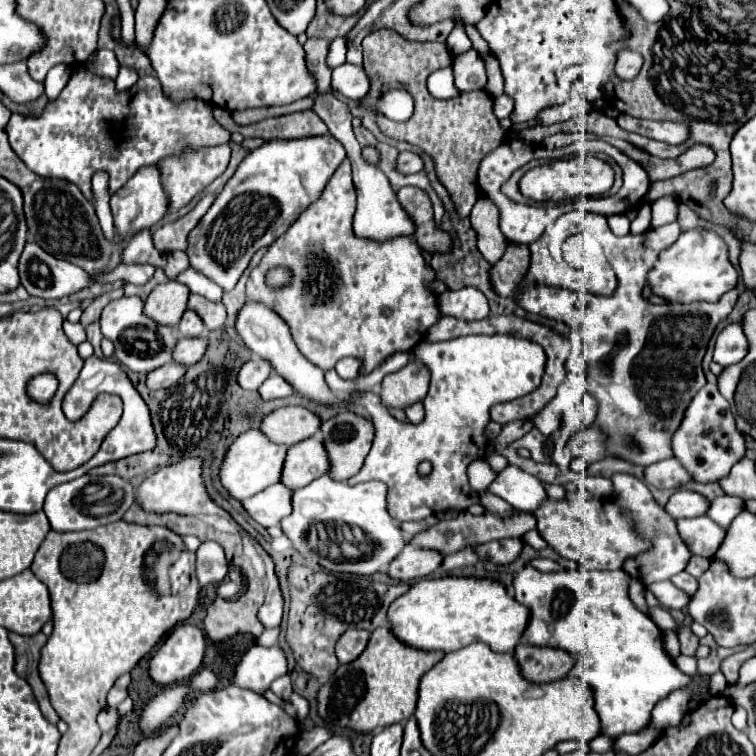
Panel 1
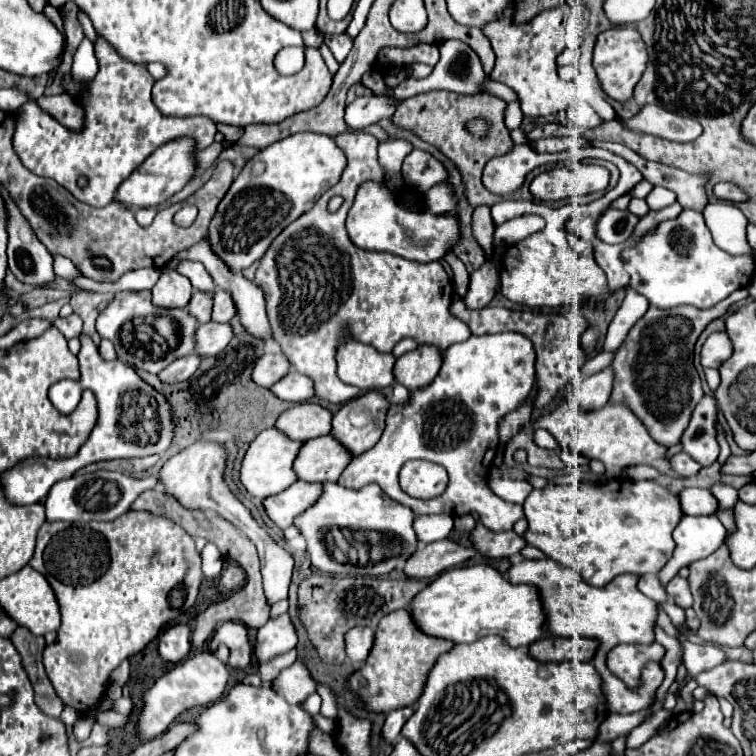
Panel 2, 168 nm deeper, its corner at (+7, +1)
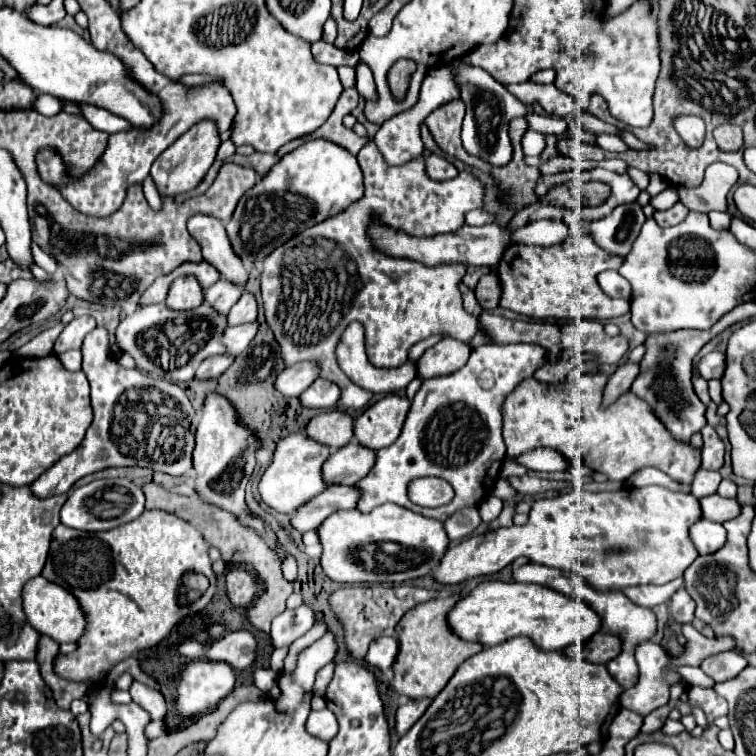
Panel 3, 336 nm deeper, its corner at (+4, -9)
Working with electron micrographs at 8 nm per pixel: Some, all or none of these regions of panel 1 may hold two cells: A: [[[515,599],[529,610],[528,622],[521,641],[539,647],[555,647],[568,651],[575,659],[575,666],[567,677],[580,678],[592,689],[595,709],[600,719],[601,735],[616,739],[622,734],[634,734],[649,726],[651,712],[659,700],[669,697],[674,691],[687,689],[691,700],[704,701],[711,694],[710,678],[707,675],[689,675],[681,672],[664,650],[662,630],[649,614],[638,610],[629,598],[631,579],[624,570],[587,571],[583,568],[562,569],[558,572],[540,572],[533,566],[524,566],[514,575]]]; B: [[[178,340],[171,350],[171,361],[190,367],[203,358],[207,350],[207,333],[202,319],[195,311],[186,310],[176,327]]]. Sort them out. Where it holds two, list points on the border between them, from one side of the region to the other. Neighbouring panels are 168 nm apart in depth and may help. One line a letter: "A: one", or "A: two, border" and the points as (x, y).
A: one
B: two, border (178, 336), (192, 337), (205, 336)

